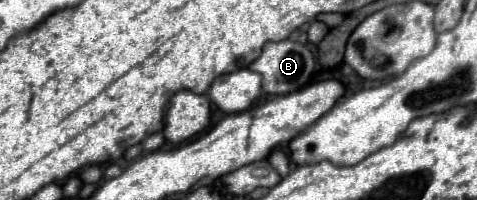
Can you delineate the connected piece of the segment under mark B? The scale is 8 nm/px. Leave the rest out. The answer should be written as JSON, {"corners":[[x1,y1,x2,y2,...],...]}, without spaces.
{"corners":[[267,42,249,70,257,70,257,74,261,74,263,92,279,96,295,92,311,82,315,58,309,46,301,42]]}

